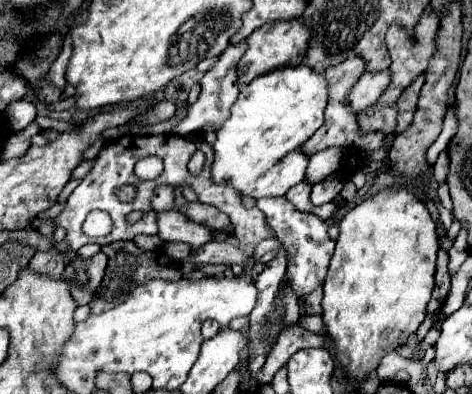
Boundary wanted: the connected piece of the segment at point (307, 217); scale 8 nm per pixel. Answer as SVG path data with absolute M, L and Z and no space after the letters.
M264 197L256 201L256 207L266 215L270 229L276 233L276 237L282 242L287 252L288 275L291 286L298 297L310 293L318 285L324 283L330 257L334 253L334 241L328 237L326 223L318 219L314 213L302 213L294 209L294 205L286 197Z

